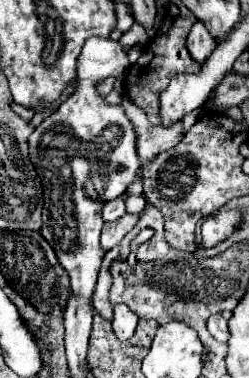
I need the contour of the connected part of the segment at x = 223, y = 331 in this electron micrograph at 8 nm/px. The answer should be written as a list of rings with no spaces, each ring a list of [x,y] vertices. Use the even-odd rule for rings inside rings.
[[[217,314],[217,316],[211,316],[209,320],[207,320],[207,328],[209,328],[209,332],[211,332],[211,336],[217,340],[217,342],[227,342],[229,340],[229,326],[227,326],[227,320],[221,316],[221,314]]]

